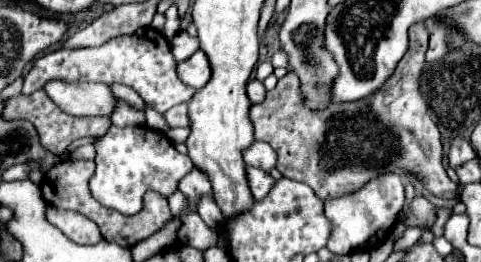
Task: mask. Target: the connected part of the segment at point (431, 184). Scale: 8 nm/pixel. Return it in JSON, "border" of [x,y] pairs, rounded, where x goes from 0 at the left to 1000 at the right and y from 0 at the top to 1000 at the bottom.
{"border":[[[863,88],[850,111],[850,195],[825,248],[825,279],[809,294],[800,340],[788,340],[759,385],[734,385],[726,401],[692,393],[676,424],[642,424],[630,408],[617,286],[597,279],[568,347],[555,347],[543,393],[522,401],[530,531],[547,531],[572,569],[580,599],[576,645],[588,676],[638,698],[659,752],[680,760],[742,729],[759,691],[784,676],[784,660],[800,660],[800,645],[809,660],[854,653],[871,668],[896,744],[925,767],[950,760],[954,698],[929,676],[917,508],[875,355],[888,149],[884,88]]]}

